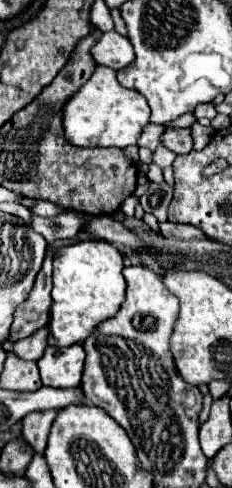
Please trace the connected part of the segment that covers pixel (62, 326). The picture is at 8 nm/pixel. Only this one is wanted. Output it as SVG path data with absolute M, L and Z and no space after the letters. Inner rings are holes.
M89 239L59 247L53 257L53 305L49 329L49 345L69 347L83 343L107 317L119 311L125 297L123 255L107 241Z

